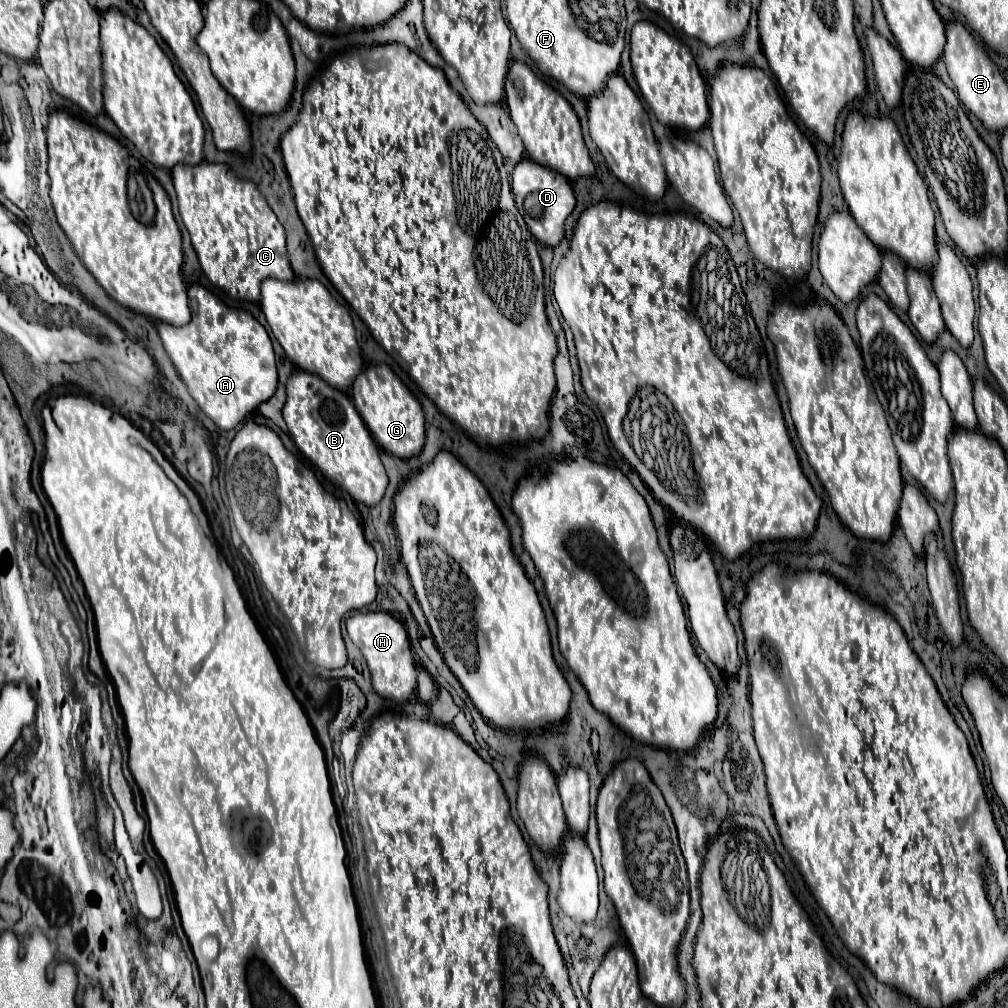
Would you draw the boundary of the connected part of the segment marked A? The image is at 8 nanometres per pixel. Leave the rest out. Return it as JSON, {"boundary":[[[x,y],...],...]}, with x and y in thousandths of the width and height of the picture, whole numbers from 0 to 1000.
{"boundary":[[[202,284],[187,286],[190,317],[185,323],[155,321],[161,341],[185,387],[198,407],[220,427],[234,425],[240,415],[270,395],[276,381],[274,355],[262,323],[244,308],[232,308]]]}

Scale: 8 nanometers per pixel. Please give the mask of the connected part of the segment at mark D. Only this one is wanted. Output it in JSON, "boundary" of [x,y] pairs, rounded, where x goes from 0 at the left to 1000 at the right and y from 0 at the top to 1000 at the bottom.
{"boundary":[[[520,159],[520,161],[512,163],[506,183],[508,183],[508,192],[512,198],[512,204],[514,204],[516,212],[520,214],[522,224],[528,230],[528,234],[536,242],[550,246],[560,236],[560,220],[571,204],[571,196],[569,196],[569,190],[563,183],[563,179],[558,173],[544,169],[542,165],[536,165],[528,159]]]}

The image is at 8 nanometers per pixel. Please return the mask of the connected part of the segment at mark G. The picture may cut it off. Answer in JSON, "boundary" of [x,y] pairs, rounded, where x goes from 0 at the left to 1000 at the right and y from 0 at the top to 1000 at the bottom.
{"boundary":[[[379,365],[379,367],[375,367],[375,371],[377,371],[375,375],[373,375],[373,373],[365,373],[365,371],[357,371],[357,373],[351,377],[351,381],[349,381],[349,399],[351,399],[351,403],[353,403],[353,407],[357,409],[361,421],[365,423],[365,427],[369,429],[371,437],[375,438],[375,442],[377,442],[379,446],[383,446],[385,450],[389,450],[389,452],[393,452],[393,454],[399,454],[399,456],[409,454],[409,452],[413,452],[413,450],[419,446],[419,442],[421,442],[421,409],[419,409],[419,403],[417,403],[417,399],[405,389],[405,385],[391,373],[389,367],[385,369],[385,365]]]}

